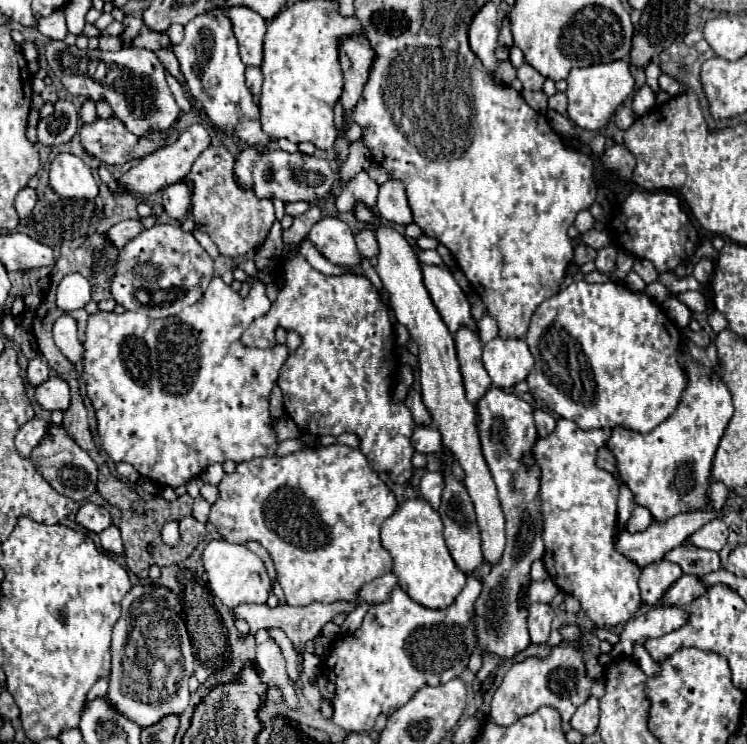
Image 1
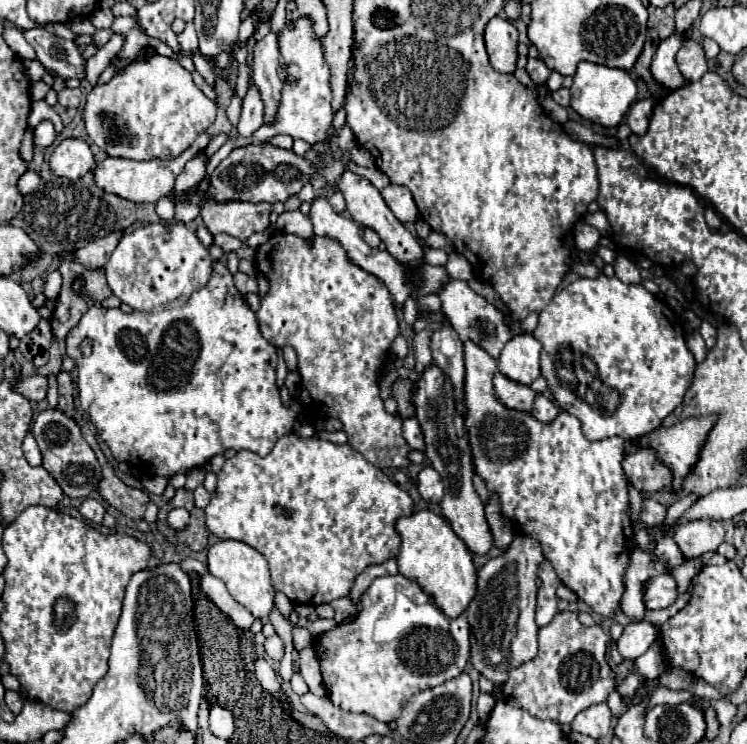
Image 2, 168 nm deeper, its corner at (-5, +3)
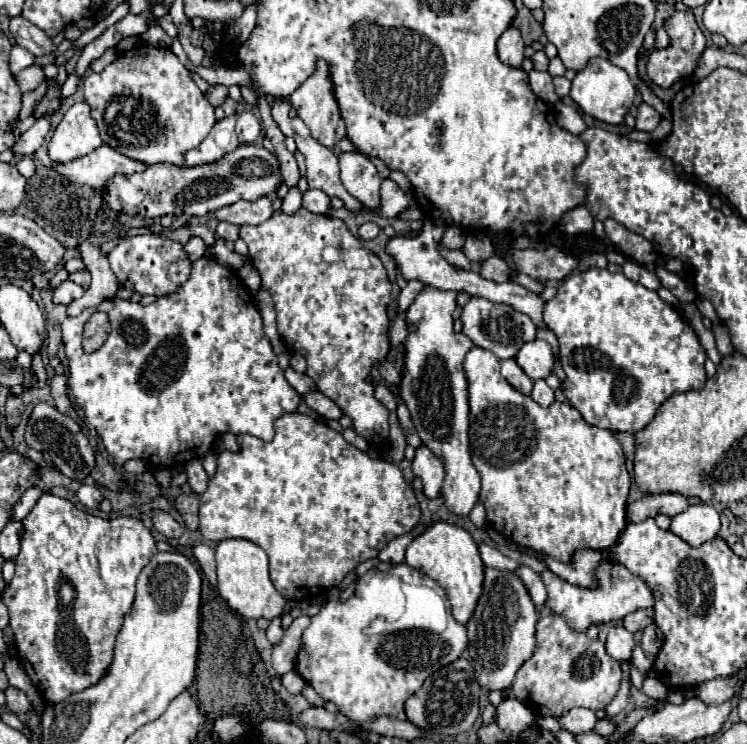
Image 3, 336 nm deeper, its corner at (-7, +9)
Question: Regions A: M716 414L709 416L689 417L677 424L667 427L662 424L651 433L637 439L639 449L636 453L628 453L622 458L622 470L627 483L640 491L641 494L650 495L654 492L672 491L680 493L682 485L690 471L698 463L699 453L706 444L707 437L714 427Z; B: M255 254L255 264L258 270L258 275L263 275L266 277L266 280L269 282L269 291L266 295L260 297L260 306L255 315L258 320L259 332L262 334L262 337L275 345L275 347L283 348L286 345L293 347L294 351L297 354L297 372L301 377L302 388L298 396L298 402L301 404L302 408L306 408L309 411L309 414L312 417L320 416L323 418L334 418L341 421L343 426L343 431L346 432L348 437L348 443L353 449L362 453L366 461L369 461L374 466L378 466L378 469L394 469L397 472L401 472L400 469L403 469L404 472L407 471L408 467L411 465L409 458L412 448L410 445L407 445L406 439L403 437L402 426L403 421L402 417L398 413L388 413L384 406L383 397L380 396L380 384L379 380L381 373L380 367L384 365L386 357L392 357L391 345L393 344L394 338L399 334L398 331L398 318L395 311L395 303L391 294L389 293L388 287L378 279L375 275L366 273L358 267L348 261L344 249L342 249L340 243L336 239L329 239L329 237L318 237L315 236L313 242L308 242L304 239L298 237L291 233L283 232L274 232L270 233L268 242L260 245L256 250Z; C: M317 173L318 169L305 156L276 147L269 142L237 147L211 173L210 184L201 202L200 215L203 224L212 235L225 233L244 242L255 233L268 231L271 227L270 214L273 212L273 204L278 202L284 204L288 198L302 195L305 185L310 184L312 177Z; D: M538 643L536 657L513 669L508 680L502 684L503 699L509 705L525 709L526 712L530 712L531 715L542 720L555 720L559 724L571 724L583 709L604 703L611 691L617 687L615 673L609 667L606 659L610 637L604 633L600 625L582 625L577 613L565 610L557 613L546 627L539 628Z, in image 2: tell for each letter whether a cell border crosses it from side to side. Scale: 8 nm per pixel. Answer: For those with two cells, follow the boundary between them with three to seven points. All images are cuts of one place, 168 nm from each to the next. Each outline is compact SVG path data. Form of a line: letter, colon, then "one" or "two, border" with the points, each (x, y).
A: two, border (640, 448), (652, 449), (657, 460), (670, 472), (670, 490)
B: one
C: two, border (203, 200), (210, 195), (219, 201), (241, 199), (254, 202), (264, 201), (272, 204)
D: one

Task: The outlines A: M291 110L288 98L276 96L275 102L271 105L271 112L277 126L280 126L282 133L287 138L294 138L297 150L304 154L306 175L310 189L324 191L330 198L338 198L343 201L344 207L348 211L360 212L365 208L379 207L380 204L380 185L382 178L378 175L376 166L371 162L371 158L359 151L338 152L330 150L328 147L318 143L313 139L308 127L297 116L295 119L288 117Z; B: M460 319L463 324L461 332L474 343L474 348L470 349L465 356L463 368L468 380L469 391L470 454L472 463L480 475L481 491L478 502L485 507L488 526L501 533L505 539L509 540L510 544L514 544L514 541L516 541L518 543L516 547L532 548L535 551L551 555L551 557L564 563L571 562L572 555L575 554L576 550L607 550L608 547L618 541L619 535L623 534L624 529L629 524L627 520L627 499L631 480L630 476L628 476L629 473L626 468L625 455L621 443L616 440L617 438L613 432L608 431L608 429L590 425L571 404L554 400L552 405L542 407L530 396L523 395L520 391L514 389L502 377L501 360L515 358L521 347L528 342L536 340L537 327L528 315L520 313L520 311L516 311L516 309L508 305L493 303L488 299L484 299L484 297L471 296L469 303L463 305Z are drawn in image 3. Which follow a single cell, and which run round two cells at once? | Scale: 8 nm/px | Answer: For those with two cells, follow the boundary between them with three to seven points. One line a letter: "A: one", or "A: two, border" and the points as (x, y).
A: two, border (337, 153), (340, 182), (364, 208)
B: two, border (474, 346), (477, 345), (490, 350), (500, 360)

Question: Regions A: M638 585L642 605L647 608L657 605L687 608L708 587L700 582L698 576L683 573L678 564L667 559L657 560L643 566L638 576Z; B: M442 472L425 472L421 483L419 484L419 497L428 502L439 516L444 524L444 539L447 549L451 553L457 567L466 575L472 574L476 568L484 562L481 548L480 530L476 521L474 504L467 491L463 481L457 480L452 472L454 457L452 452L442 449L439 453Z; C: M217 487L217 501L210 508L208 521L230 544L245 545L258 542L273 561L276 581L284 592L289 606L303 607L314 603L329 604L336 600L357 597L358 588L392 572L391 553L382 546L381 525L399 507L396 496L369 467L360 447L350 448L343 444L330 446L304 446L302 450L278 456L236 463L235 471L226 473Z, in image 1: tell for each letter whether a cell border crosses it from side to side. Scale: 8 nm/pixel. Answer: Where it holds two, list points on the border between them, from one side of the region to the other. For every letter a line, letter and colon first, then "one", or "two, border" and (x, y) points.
A: two, border (684, 573), (662, 594), (660, 600), (662, 604)
B: two, border (442, 472), (443, 489), (438, 509)
C: one

